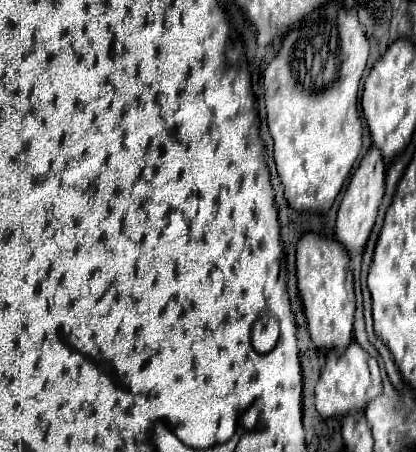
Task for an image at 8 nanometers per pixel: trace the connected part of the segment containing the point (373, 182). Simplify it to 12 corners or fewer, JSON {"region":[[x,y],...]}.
{"region":[[376,145],[354,171],[336,237],[364,251],[384,197],[386,163]]}

